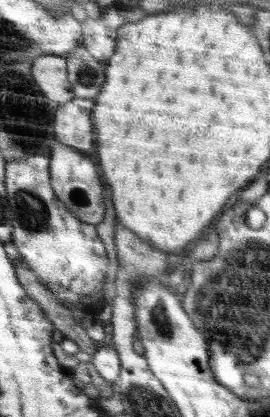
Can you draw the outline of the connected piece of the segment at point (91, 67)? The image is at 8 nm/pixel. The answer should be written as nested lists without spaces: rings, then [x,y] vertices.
[[[83,47],[66,54],[67,78],[75,98],[95,98],[105,80],[106,62],[101,62],[91,56]]]

